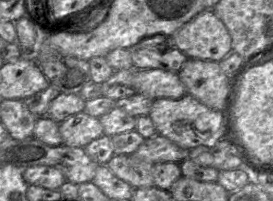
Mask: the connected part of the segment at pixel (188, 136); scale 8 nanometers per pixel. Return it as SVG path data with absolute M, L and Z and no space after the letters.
M190 94L179 99L157 98L153 101L149 117L160 134L183 149L201 145L213 146L221 139L222 118L219 110L214 110Z

